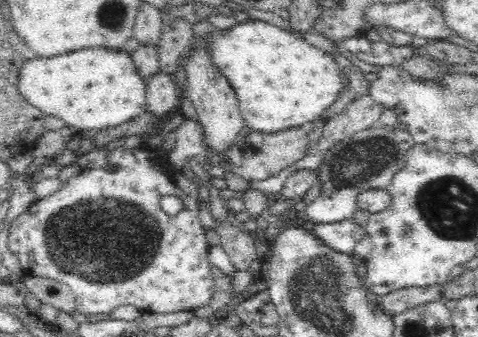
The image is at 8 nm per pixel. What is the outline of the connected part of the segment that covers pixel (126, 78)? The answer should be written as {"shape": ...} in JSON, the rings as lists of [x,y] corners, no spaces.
{"shape":[[[84,48],[64,56],[27,59],[16,85],[32,106],[62,118],[78,134],[111,129],[147,110],[145,80],[126,50]]]}

